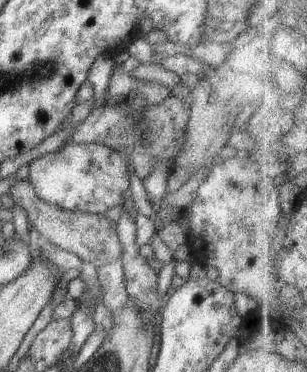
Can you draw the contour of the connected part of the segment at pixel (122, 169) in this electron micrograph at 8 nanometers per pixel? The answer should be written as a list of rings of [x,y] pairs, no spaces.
[[[71,143],[31,161],[29,180],[38,197],[53,206],[79,213],[105,214],[111,207],[122,206],[131,196],[126,160],[117,149],[107,145]]]

